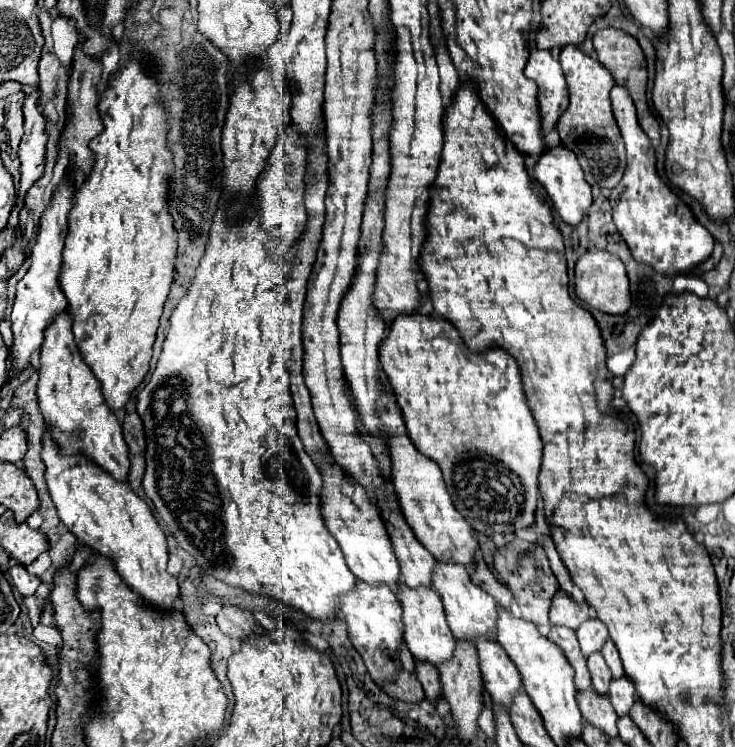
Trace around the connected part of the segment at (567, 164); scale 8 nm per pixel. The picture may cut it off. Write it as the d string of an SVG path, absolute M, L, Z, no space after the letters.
M560 143L556 147L546 145L544 155L540 155L538 163L534 165L534 179L546 189L546 193L552 199L554 209L566 223L576 225L582 221L588 207L592 205L590 187L588 187L588 183L584 183L584 173L580 171L580 163L578 163L576 155L564 143Z

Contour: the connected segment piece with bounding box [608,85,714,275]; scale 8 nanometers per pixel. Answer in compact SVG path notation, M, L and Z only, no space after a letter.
M614 85L610 91L610 101L628 153L628 167L624 179L610 191L608 197L614 223L624 241L628 243L632 257L640 259L640 263L648 263L664 275L690 271L710 257L714 237L708 233L706 227L696 221L690 207L660 179L656 171L654 149L650 145L650 139L638 125L636 109L628 89L622 85Z

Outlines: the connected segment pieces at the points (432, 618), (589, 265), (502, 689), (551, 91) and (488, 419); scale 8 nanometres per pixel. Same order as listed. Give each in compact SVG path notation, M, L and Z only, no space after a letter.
M402 585L398 589L398 601L402 605L402 617L404 617L404 643L412 651L416 659L430 661L432 665L438 665L452 657L454 651L454 635L446 623L444 607L440 603L440 597L430 587L418 587L410 589L408 585Z
M592 249L584 257L576 261L576 273L574 273L574 293L580 301L588 303L590 307L608 313L608 315L624 315L630 305L630 287L628 287L628 277L622 261L616 255L610 255L606 251Z
M476 639L476 649L480 657L484 689L490 693L492 701L508 709L512 703L512 695L522 687L522 679L516 665L510 661L498 641Z
M534 49L526 63L524 75L538 85L542 135L548 135L556 127L558 117L568 107L568 87L562 67L558 59L552 55L552 51Z
M400 315L392 321L380 347L380 365L402 409L408 437L422 455L438 463L452 505L472 529L492 537L514 535L530 527L538 501L542 441L526 405L518 363L502 349L488 349L484 353L468 351L458 331L446 319Z

